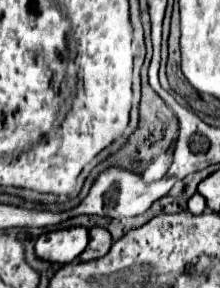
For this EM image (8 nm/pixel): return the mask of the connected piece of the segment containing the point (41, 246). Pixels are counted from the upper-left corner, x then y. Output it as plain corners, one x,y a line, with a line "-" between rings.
66,228
42,234
36,240
36,256
54,264
74,262
88,244
88,230
84,228

